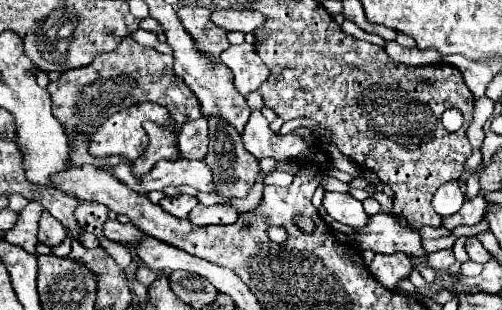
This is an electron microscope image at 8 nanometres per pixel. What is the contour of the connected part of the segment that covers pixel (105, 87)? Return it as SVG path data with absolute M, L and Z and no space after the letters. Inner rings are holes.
M125 37L115 51L95 57L95 61L87 67L69 69L57 81L49 83L47 91L51 93L53 113L67 129L81 129L85 135L95 133L95 129L107 117L111 117L111 113L143 101L167 107L169 115L179 125L199 119L201 111L197 97L191 93L191 89L187 89L187 85L183 85L179 77L175 77L171 67L171 55L163 55L153 47L143 47L131 37Z

